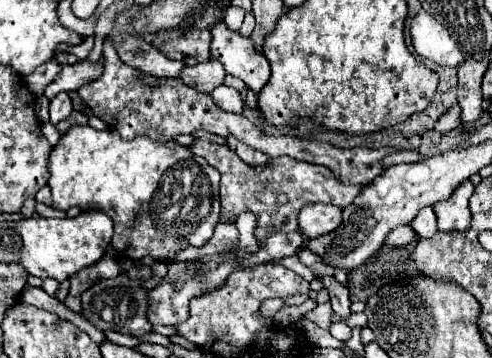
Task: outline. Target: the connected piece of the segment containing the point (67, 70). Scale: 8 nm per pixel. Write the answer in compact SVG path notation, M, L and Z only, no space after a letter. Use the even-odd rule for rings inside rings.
M84 60L84 62L76 62L74 66L62 66L62 72L60 72L58 80L54 80L52 84L46 86L44 96L54 98L60 92L78 90L80 86L88 84L90 80L96 80L98 76L102 76L102 72L104 72L104 62L102 60L98 60L96 64Z

